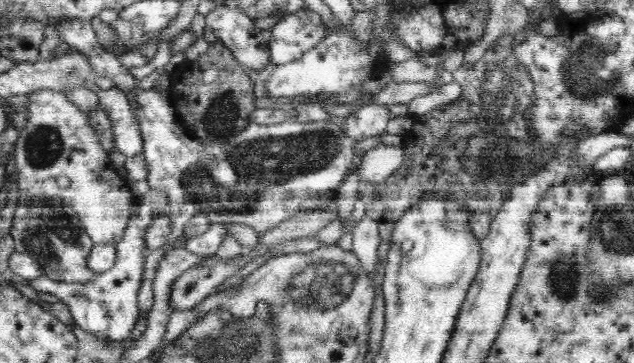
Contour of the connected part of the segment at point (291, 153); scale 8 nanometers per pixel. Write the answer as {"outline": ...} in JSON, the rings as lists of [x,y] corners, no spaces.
{"outline":[[[79,19],[57,21],[54,30],[69,48],[88,57],[91,67],[99,78],[108,79],[112,86],[119,88],[121,92],[125,92],[131,97],[133,105],[137,108],[136,117],[144,141],[146,180],[151,188],[167,191],[171,235],[169,235],[166,245],[149,251],[145,258],[143,280],[139,293],[137,293],[137,305],[141,310],[141,316],[131,331],[131,340],[139,339],[147,328],[148,312],[154,303],[152,282],[159,262],[168,249],[178,244],[178,238],[183,233],[185,225],[189,223],[189,219],[202,214],[211,224],[239,223],[239,225],[247,225],[247,227],[255,229],[258,234],[263,233],[263,231],[278,227],[283,220],[295,215],[299,201],[314,197],[315,199],[327,198],[335,194],[337,187],[344,181],[345,175],[356,171],[356,167],[360,163],[363,153],[357,153],[358,139],[345,134],[341,123],[334,118],[328,122],[311,121],[309,123],[300,123],[297,119],[291,118],[281,123],[268,125],[251,122],[243,128],[243,131],[239,131],[237,135],[229,137],[223,143],[218,141],[203,143],[196,137],[192,137],[179,120],[169,92],[155,91],[154,86],[147,91],[139,88],[138,80],[129,73],[129,70],[121,65],[115,55],[111,55],[111,52],[101,46],[94,33],[92,23]]]}

